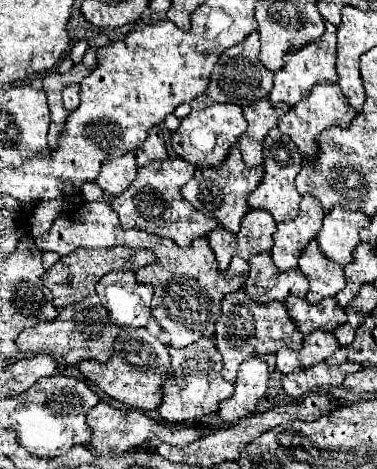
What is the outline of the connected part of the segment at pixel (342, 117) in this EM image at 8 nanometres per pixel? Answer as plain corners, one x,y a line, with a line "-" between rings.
321,83
321,85
313,87
309,99
303,99
295,107
291,107
289,113
285,113
279,119
277,127
283,135
289,135
289,139
297,145
297,151
301,153
303,161
311,161
317,169
317,153
319,153
319,141
317,139
319,139
321,131
325,131
329,127
347,127
355,115
357,113
353,113
353,107
347,103
339,85

